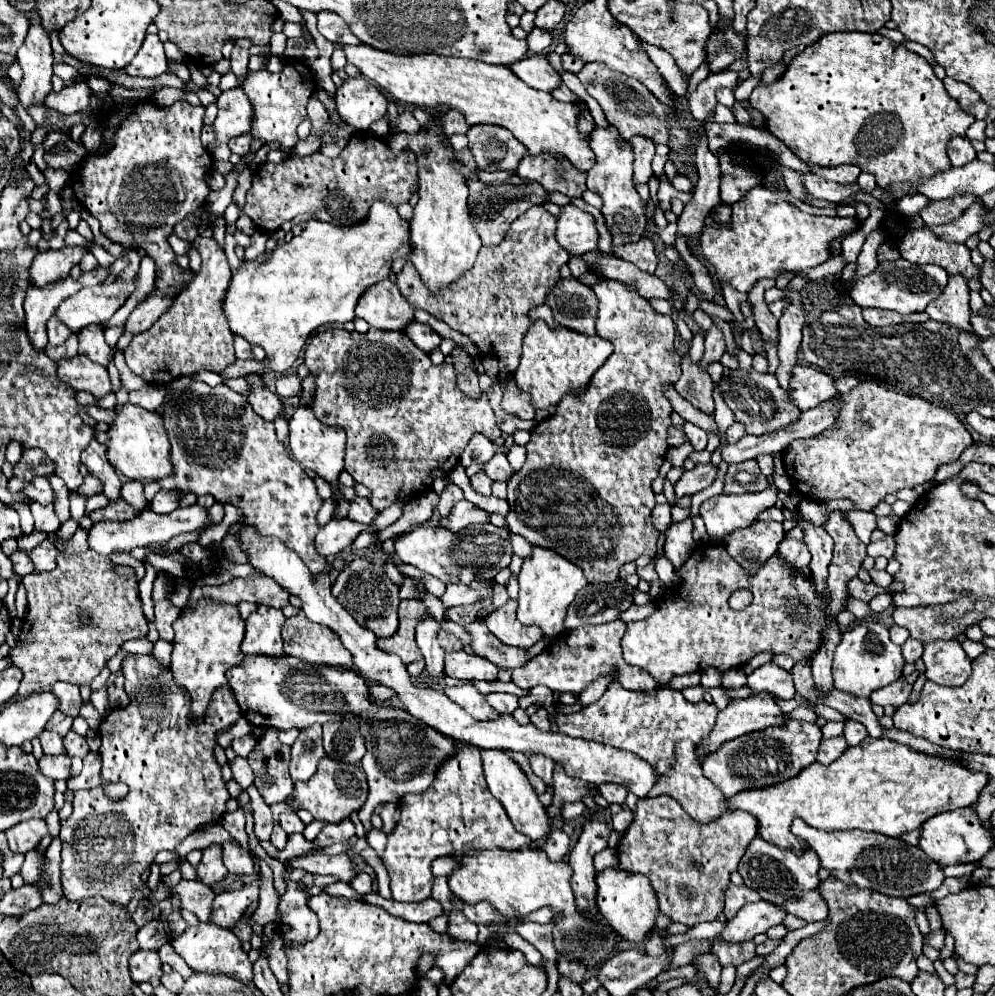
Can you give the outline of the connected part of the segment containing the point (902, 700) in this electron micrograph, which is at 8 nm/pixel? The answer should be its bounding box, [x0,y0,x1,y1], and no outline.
[870,680,912,706]

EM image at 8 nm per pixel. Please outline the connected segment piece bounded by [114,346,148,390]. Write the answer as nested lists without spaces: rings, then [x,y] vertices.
[[[116,346],[114,362],[116,362],[116,366],[118,366],[120,380],[122,380],[122,384],[124,384],[128,390],[142,390],[142,388],[146,388],[146,386],[148,386],[148,382],[146,382],[144,378],[136,376],[136,374],[126,366],[126,362],[124,362],[124,350],[120,350],[118,346]]]

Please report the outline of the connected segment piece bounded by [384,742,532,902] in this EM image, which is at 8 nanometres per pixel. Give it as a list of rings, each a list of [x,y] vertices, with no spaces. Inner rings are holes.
[[[456,742],[454,746],[456,754],[440,764],[430,788],[420,794],[406,794],[398,802],[402,818],[394,832],[388,836],[388,846],[384,852],[392,898],[398,902],[422,902],[430,898],[430,864],[434,858],[446,854],[460,856],[474,848],[520,850],[532,842],[528,836],[516,832],[500,802],[488,792],[480,768],[480,748],[464,742]]]

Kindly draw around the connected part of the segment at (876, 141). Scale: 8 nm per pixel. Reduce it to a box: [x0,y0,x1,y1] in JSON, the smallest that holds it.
[750,32,974,188]

